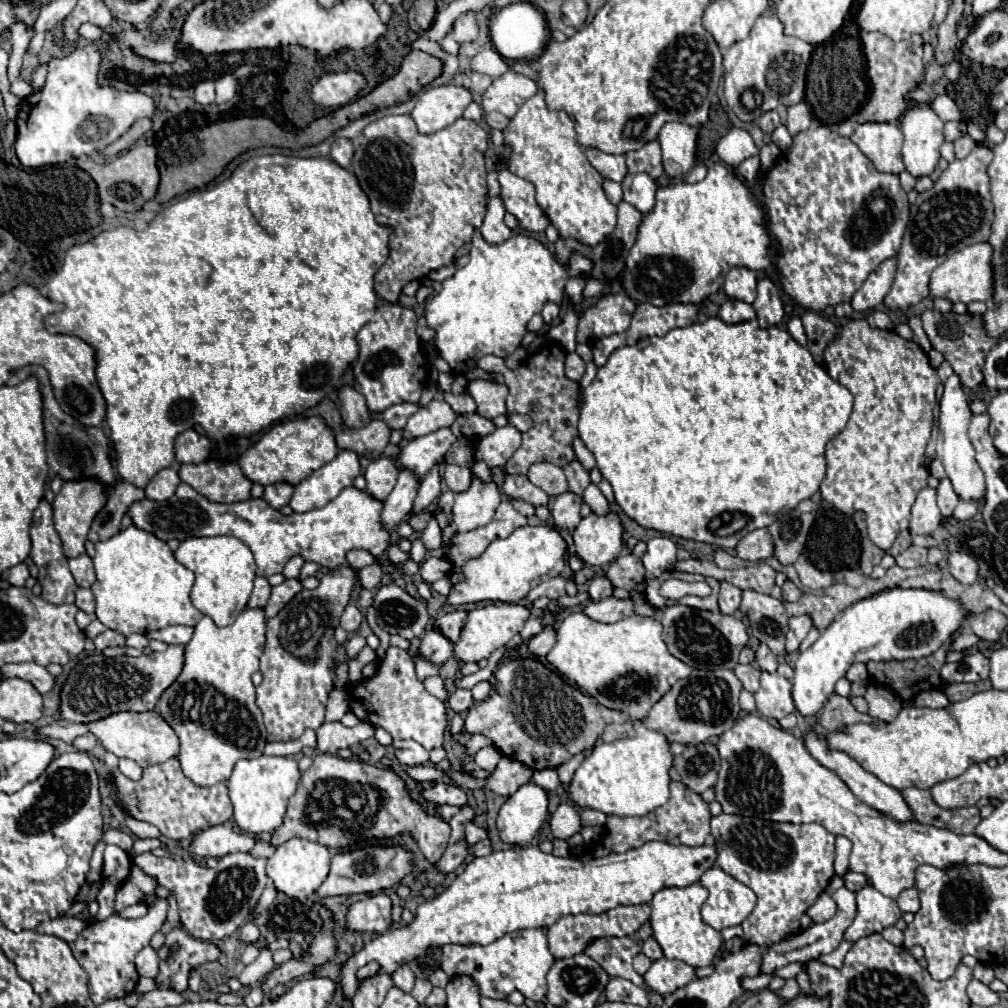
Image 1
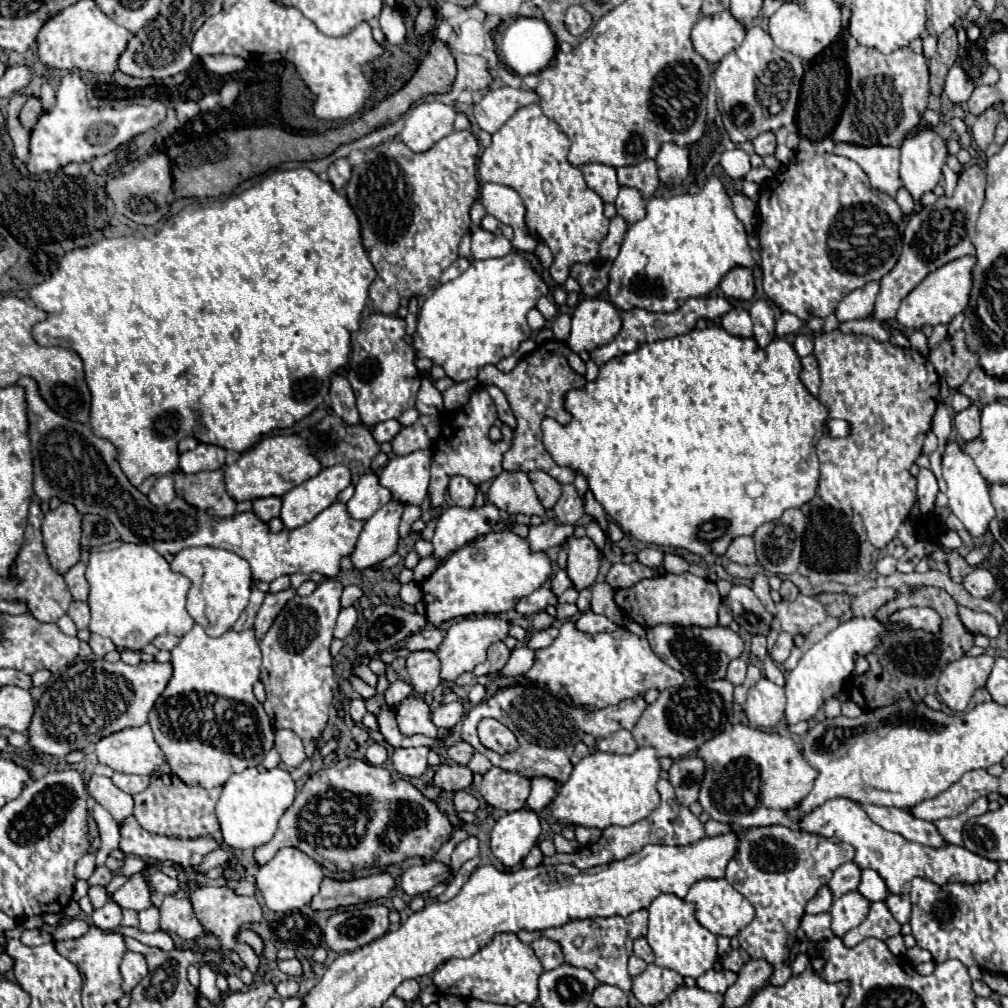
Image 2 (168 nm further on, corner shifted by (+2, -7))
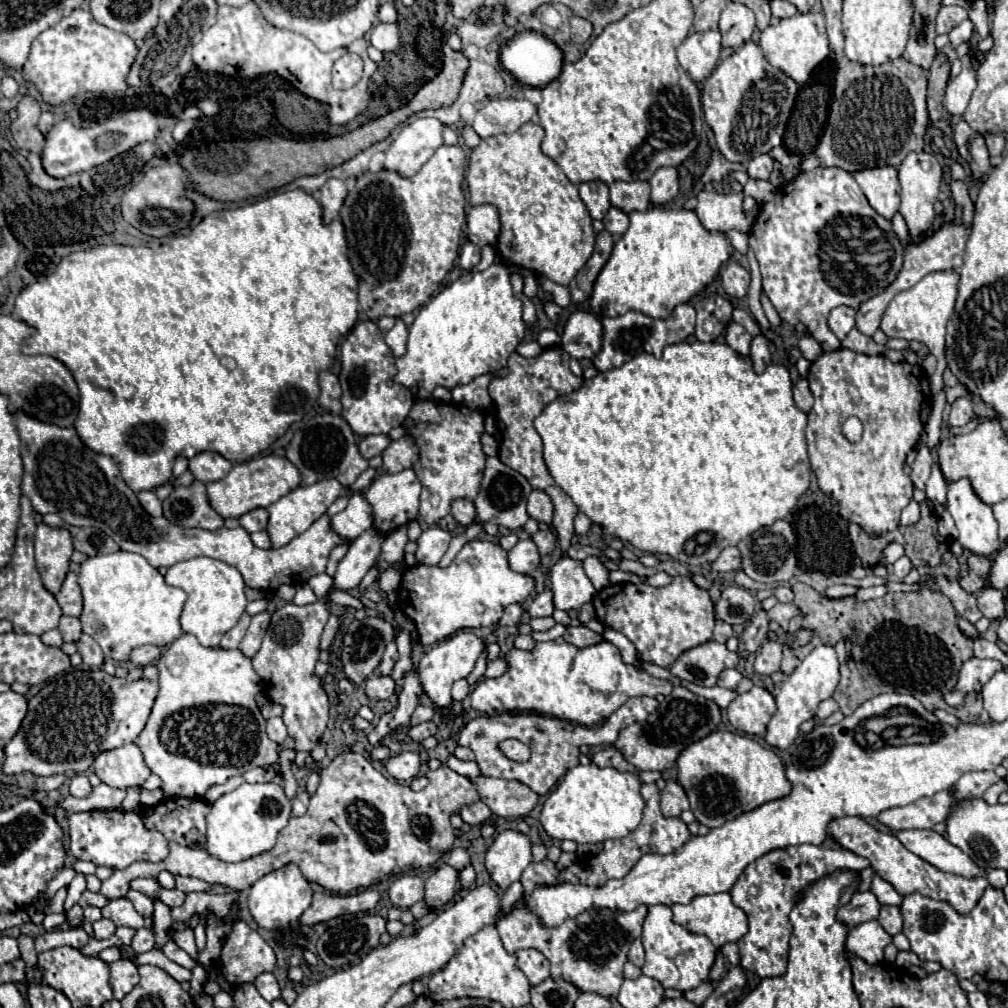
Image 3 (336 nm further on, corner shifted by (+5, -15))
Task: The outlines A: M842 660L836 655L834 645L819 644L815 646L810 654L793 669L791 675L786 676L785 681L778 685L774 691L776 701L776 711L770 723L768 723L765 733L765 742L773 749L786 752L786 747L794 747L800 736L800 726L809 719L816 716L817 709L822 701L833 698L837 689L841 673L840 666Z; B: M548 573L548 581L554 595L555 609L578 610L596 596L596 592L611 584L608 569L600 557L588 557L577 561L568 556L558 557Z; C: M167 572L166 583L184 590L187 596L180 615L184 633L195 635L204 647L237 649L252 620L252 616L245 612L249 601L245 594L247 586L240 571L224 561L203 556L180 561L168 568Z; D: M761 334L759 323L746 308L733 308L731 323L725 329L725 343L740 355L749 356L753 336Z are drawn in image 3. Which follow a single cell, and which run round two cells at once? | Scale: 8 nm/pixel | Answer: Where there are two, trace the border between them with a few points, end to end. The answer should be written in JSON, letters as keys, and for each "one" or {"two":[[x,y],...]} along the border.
{"A":"one","B":{"two":[[582,561],[583,570],[597,591]]},"C":{"two":[[244,611],[239,616],[236,624],[219,640],[219,645]]},"D":{"two":[[731,322],[738,322],[753,335]]}}

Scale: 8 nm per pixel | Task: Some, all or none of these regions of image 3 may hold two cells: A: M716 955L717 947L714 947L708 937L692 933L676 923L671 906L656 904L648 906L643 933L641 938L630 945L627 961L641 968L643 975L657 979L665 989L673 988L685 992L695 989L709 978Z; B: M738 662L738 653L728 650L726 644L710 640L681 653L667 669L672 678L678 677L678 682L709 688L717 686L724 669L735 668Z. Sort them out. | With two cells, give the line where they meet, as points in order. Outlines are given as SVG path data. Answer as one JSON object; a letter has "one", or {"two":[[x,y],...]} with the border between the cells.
{"A":{"two":[[641,938],[640,941],[644,950],[644,961],[641,967]]},"B":"one"}

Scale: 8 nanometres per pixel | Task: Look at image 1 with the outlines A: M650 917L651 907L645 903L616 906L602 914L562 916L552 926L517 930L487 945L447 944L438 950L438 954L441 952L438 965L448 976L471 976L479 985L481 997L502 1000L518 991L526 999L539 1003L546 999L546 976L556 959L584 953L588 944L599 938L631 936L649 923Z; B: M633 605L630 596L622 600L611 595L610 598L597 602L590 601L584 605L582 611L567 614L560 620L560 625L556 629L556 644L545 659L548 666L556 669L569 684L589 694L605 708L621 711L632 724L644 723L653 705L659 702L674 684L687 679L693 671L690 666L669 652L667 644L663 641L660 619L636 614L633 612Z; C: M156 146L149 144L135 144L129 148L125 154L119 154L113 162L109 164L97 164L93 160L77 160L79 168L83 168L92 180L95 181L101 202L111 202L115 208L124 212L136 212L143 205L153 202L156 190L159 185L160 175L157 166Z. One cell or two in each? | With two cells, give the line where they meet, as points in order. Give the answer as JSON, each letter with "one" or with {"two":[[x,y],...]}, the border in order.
{"A":{"two":[[546,927],[548,950],[555,959]]},"B":{"two":[[582,610],[592,619],[605,623],[614,622],[633,613],[635,614]]},"C":"one"}

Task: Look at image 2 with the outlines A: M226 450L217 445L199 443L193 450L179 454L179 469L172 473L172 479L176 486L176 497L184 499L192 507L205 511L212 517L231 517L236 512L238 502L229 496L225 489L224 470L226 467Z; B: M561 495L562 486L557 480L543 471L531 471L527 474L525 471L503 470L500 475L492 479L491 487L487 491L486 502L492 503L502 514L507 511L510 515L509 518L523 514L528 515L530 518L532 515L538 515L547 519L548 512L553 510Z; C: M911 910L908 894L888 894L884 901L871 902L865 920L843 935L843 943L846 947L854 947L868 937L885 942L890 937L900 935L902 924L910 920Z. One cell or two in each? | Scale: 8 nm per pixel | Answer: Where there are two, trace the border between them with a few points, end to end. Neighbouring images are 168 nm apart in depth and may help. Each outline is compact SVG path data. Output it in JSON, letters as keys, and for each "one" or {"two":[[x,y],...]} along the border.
{"A":{"two":[[178,469],[188,473],[214,470],[216,468],[222,469]]},"B":{"two":[[528,474],[528,479],[536,497],[540,504],[548,511]]},"C":{"two":[[884,901],[888,911],[901,924]]}}

